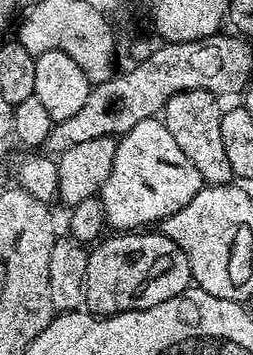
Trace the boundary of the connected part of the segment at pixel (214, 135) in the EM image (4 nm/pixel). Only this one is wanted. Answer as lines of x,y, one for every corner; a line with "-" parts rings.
180,91
172,95
172,99
168,99
164,110
164,120
168,131
172,131
172,139
176,139
180,151
184,151
188,159
192,159
192,167
200,171
207,186
229,185
235,180
220,136
220,119
223,112
223,102
208,91

